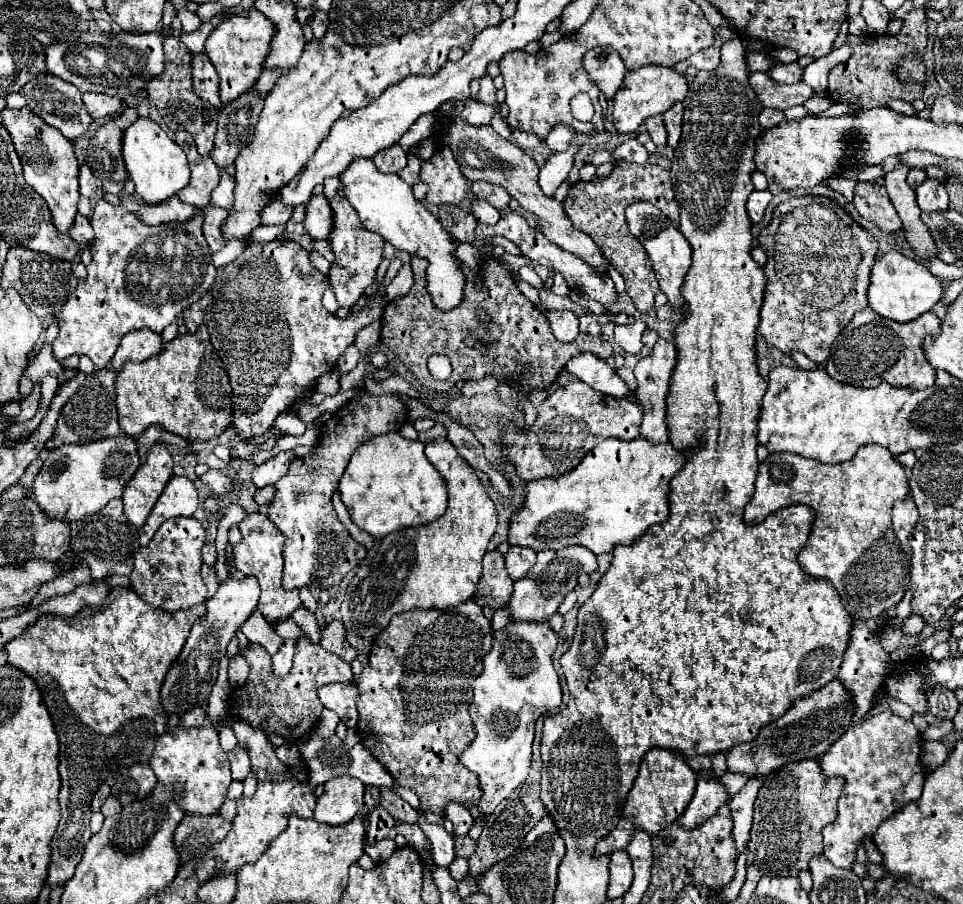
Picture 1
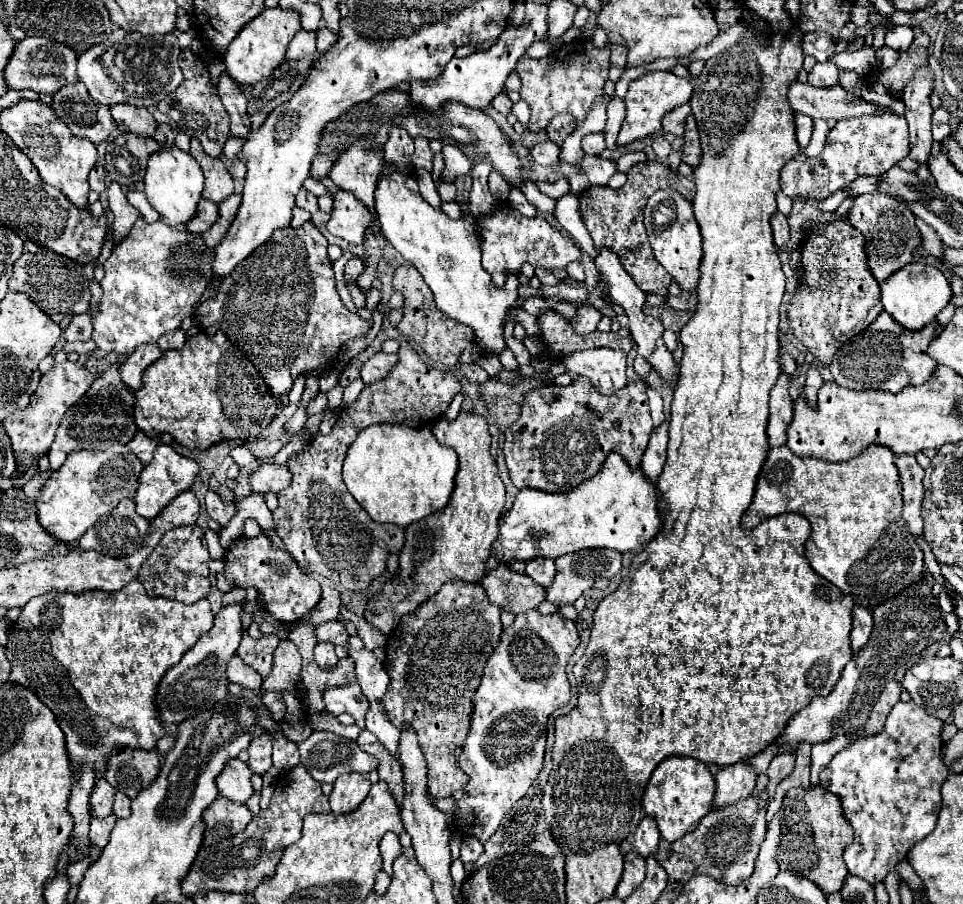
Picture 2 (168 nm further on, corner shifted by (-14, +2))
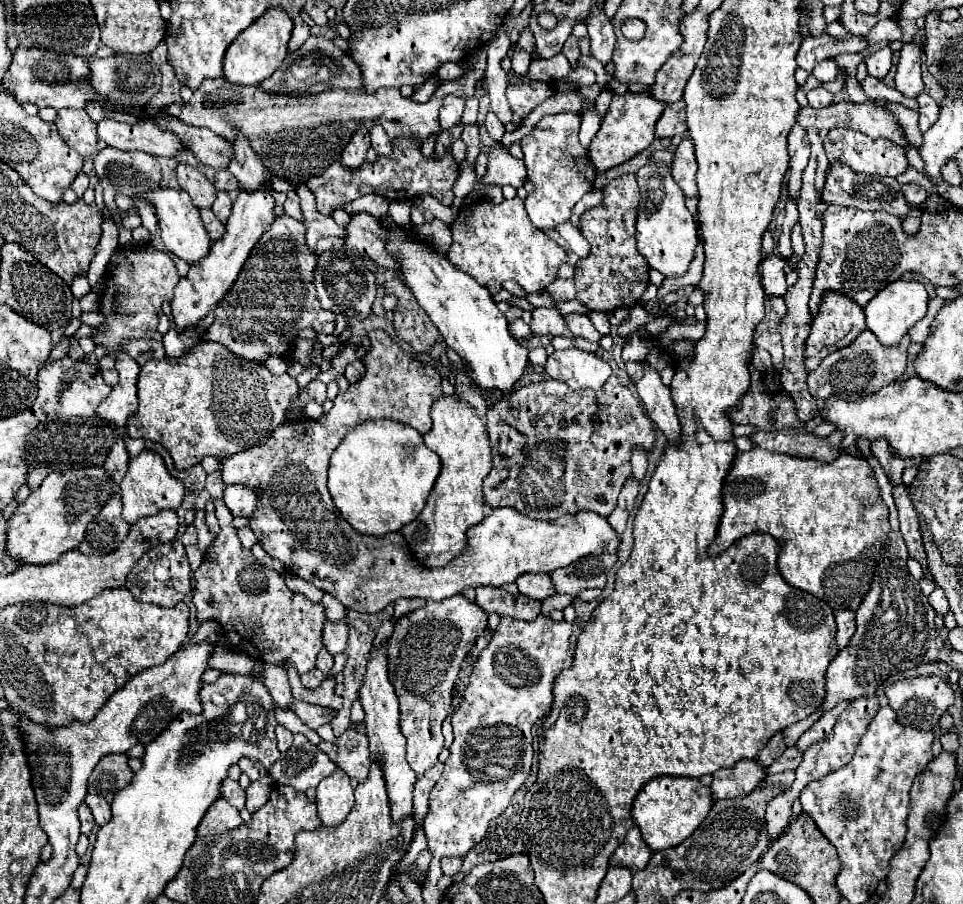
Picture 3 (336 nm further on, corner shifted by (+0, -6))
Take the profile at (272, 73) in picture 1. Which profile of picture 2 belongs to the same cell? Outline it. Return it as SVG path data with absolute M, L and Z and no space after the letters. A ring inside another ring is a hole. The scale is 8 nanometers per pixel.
M299 31L293 41L289 43L289 49L287 49L287 59L289 61L299 61L299 59L305 59L309 55L313 55L317 51L315 47L315 33L309 33L309 31Z

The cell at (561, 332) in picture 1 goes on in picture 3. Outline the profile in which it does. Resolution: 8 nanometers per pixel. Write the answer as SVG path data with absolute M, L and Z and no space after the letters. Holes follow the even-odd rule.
M579 313L567 315L565 317L565 323L569 325L569 331L575 337L583 337L587 341L599 341L601 339L601 335L595 331L595 327L593 327L593 323L589 321L587 315L579 315Z

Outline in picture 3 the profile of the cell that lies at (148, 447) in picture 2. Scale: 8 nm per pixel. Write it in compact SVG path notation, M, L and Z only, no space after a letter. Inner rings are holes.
M119 439L111 445L109 449L109 455L103 463L103 469L109 473L109 477L113 479L115 485L121 483L121 479L125 477L127 473L127 465L129 465L129 455L127 455L127 449L125 449L125 443Z

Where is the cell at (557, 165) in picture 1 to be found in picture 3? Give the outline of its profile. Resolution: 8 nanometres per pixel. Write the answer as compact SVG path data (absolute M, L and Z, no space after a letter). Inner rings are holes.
M593 107L593 109L585 111L585 113L581 115L581 119L583 119L583 123L581 123L581 129L579 129L579 141L581 141L581 145L587 149L589 143L591 143L591 139L593 139L595 133L599 131L601 117L599 117L599 113L597 113L595 107Z

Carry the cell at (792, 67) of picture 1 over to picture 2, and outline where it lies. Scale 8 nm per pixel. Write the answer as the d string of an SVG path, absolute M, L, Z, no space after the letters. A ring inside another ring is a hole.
M829 61L825 63L817 63L813 67L813 71L809 73L809 79L807 79L811 85L817 85L817 87L823 87L823 85L837 85L837 67Z

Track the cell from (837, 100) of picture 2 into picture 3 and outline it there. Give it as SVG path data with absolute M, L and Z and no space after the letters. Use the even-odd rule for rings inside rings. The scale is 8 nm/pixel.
M867 101L867 103L839 103L839 105L829 105L825 109L813 109L813 107L803 107L799 109L797 115L797 123L801 127L815 127L815 129L859 129L861 133L865 133L867 137L875 137L875 139L891 139L897 145L903 147L911 147L911 143L907 141L907 137L901 131L899 119L885 107L885 101Z

